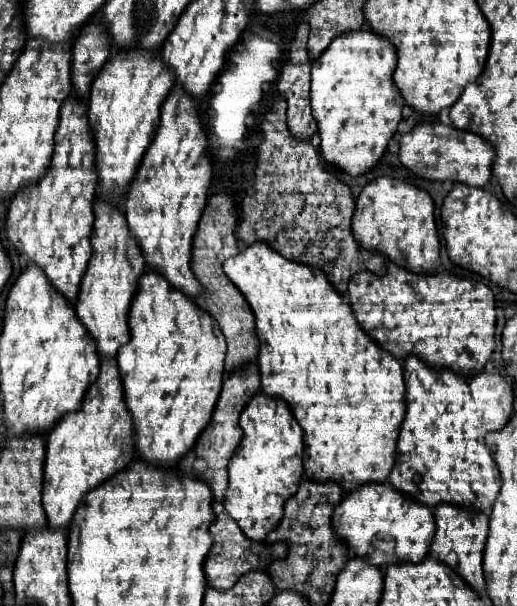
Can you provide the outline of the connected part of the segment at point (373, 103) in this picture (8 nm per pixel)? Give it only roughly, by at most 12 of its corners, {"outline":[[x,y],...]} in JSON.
{"outline":[[343,33],[311,63],[321,155],[371,171],[405,105],[395,47]]}

